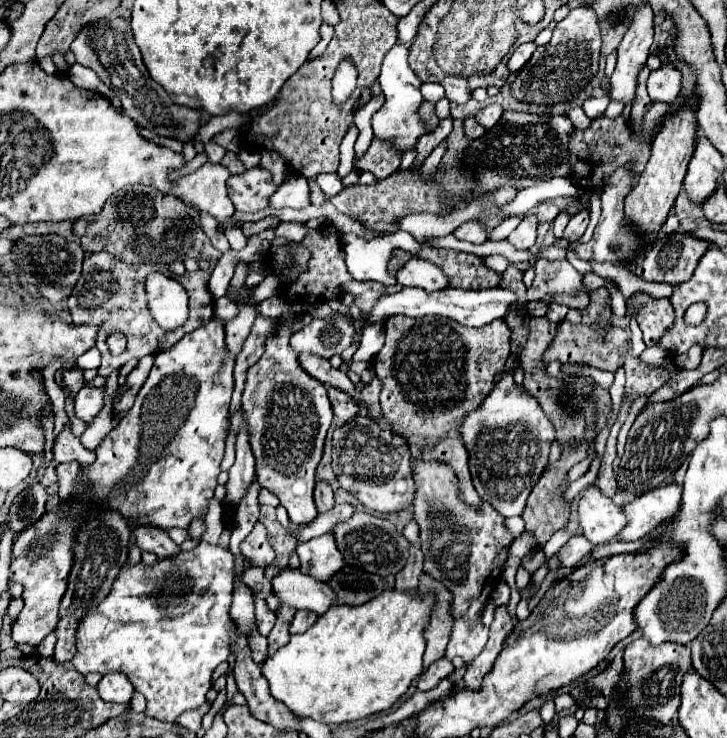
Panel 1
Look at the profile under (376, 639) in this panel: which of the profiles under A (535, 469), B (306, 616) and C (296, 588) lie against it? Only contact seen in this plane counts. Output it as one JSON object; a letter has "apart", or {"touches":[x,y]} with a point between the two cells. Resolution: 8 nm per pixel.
{"A":"apart","B":{"touches":[306,629]},"C":{"touches":[326,611]}}

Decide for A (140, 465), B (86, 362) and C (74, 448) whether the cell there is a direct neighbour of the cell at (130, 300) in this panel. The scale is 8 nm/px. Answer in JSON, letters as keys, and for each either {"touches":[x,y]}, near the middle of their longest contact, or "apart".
{"A":{"touches":[166,349]},"B":{"touches":[101,356]},"C":"apart"}

